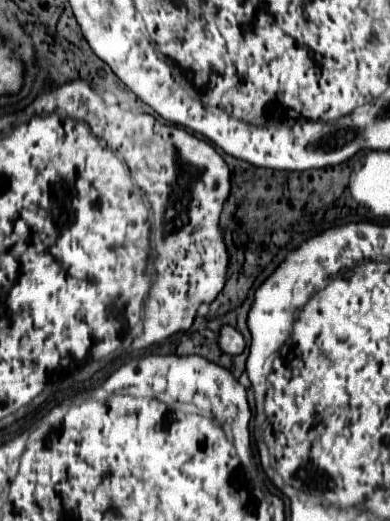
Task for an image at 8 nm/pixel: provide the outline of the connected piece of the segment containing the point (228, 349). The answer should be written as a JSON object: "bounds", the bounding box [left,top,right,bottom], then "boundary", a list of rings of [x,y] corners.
{"bounds":[217,324,245,354],"boundary":[[[227,324],[221,326],[217,334],[217,344],[225,354],[241,354],[245,348],[243,336],[233,326],[227,326]]]}

